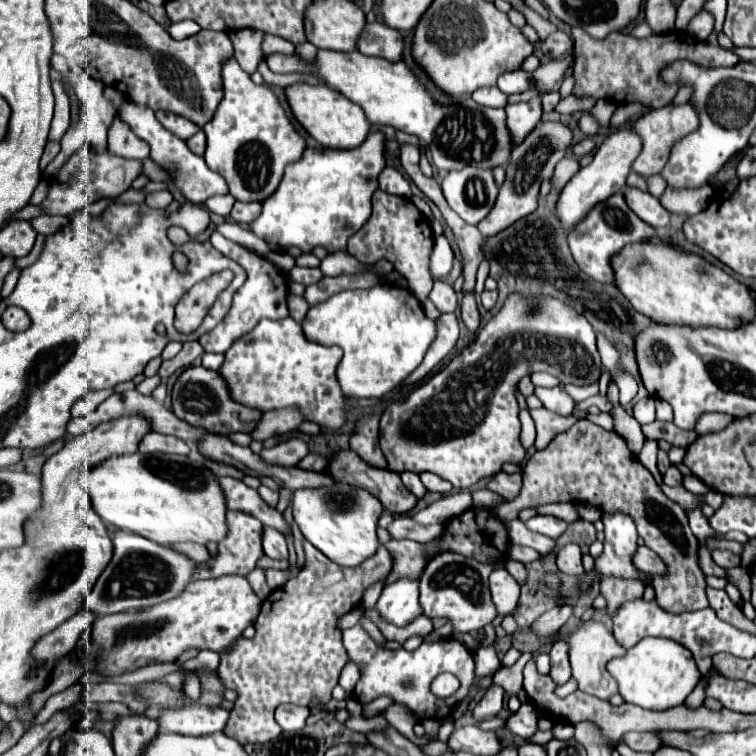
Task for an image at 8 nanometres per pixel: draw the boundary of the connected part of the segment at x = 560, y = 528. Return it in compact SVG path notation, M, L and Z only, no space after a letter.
M536 515L536 517L532 517L532 519L526 521L526 527L530 531L548 535L552 539L558 539L568 529L568 523L562 521L562 519L558 519L558 517L552 517L552 515Z

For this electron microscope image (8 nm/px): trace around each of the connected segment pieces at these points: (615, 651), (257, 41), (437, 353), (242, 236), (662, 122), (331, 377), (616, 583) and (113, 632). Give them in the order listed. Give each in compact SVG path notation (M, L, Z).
M586 621L582 623L582 627L570 635L568 639L570 645L570 663L572 663L572 677L578 681L578 689L590 695L596 695L600 699L610 699L612 695L618 693L618 685L616 681L610 677L610 673L606 671L606 665L610 659L614 657L622 657L626 653L624 647L620 647L614 639L614 635L600 623L594 621Z
M244 28L242 31L229 32L229 37L234 43L234 57L240 63L240 67L246 73L254 73L260 59L262 59L262 37L264 37L264 33Z
M442 313L438 319L436 319L436 339L432 341L422 365L406 379L410 383L416 383L420 379L426 377L426 373L442 359L446 357L446 353L456 345L458 341L458 317L454 313Z
M224 221L222 225L218 225L216 227L226 239L230 239L230 241L236 241L236 243L240 243L242 247L246 247L246 249L250 249L250 251L256 251L256 253L260 253L260 255L268 255L272 249L264 243L264 241L260 241L260 237L256 237L248 227L244 227L244 225L238 225L238 223L234 223L234 221Z
M682 103L682 105L666 105L662 109L652 109L650 113L646 113L644 117L640 117L638 121L632 123L632 127L642 135L642 143L644 149L638 155L638 159L634 161L632 169L644 177L650 177L654 173L660 173L670 157L670 151L674 147L674 143L682 141L684 137L688 137L692 131L698 129L698 113L692 107L692 103Z
M292 317L282 321L262 319L224 353L224 365L218 373L228 383L230 397L240 405L264 413L272 409L298 407L306 421L314 421L316 425L328 429L340 429L346 425L350 409L368 409L374 405L372 399L352 397L352 401L348 401L342 393L336 379L340 359L342 351L338 347L324 347L308 341L302 327Z
M602 577L600 581L600 595L606 599L606 613L610 617L626 603L640 599L644 593L644 585L632 579L618 579L618 577Z
M222 575L216 579L200 579L190 583L184 593L168 603L160 603L136 613L116 613L100 617L92 625L94 645L100 649L98 673L116 677L144 665L174 663L188 649L228 653L242 631L258 617L262 601L256 597L248 581L240 575Z

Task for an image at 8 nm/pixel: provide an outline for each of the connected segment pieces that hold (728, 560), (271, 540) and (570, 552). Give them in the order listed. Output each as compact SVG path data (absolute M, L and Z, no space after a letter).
M714 549L712 551L712 559L716 561L716 565L730 569L730 567L738 567L740 565L740 555L734 555L728 549Z
M264 527L264 553L270 559L288 559L286 539L272 527Z
M570 543L566 547L562 547L558 551L558 557L556 557L556 563L558 563L558 569L566 575L582 575L584 573L584 567L582 567L582 551L578 545Z

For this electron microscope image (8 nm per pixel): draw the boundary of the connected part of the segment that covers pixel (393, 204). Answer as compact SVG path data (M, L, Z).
M378 189L372 197L372 214L364 223L364 227L350 237L348 241L348 253L354 255L360 263L374 265L380 259L386 259L394 265L394 269L406 277L410 283L410 291L418 297L418 301L426 301L428 293L432 289L432 275L430 275L430 255L434 247L434 235L430 227L430 219L424 217L418 207L398 195L390 195L382 189Z

